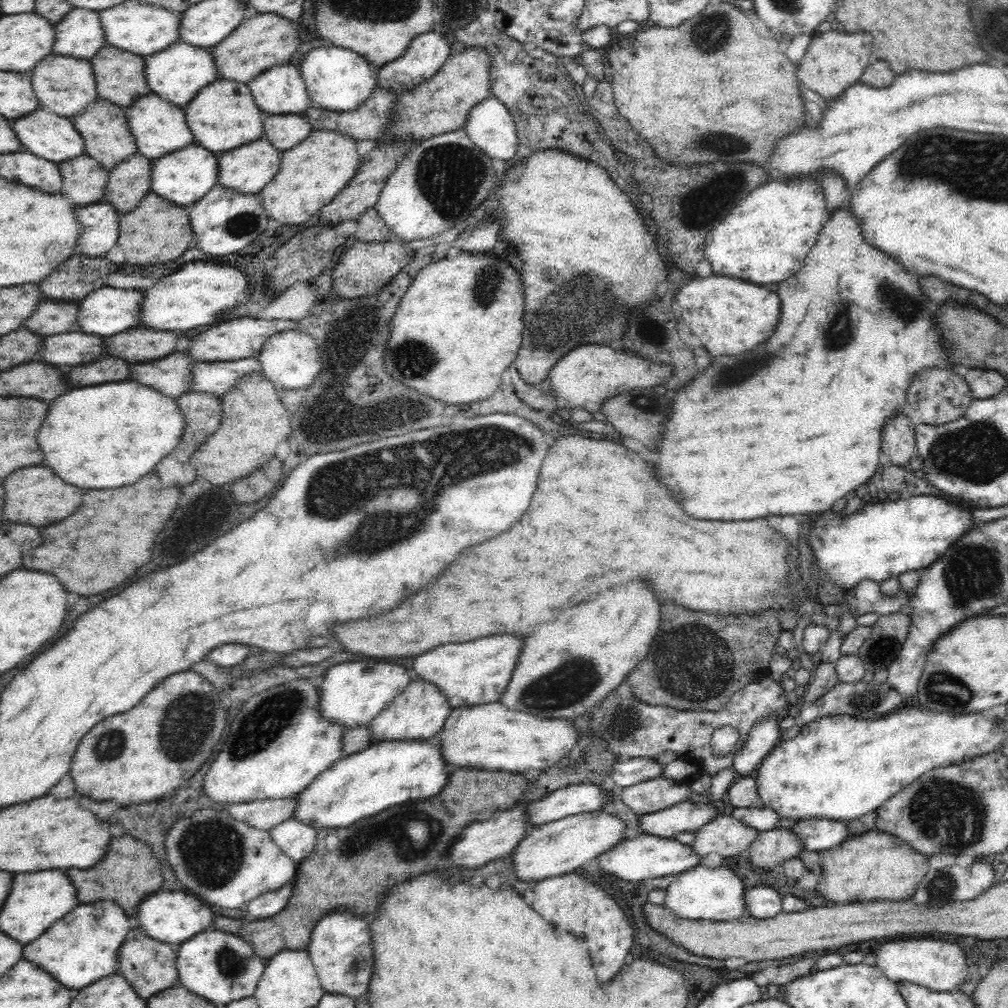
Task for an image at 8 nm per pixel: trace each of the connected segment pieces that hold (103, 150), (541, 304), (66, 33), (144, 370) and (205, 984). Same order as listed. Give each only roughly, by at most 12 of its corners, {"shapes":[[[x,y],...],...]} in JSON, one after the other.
{"shapes":[[[98,97],[74,118],[86,155],[113,169],[138,153],[127,109]],[[527,160],[490,212],[524,382],[620,342],[669,266],[604,168]],[[98,11],[54,27],[56,55],[90,61],[107,46]],[[176,351],[132,364],[129,378],[176,400],[197,361]],[[213,927],[176,948],[178,985],[221,1007],[255,993],[265,960]]]}

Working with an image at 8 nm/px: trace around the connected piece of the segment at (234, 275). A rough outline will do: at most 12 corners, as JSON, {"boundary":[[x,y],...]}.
{"boundary":[[190,262],[142,291],[152,330],[212,325],[251,294],[232,266]]}

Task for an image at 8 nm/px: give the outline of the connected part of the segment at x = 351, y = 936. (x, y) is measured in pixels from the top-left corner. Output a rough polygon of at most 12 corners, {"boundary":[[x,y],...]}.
{"boundary":[[340,907],[307,952],[325,993],[365,999],[371,924]]}

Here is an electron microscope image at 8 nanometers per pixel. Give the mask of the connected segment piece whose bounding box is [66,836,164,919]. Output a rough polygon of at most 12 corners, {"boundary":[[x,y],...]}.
{"boundary":[[132,836],[88,870],[66,870],[78,902],[116,902],[134,918],[160,891],[160,863]]}

